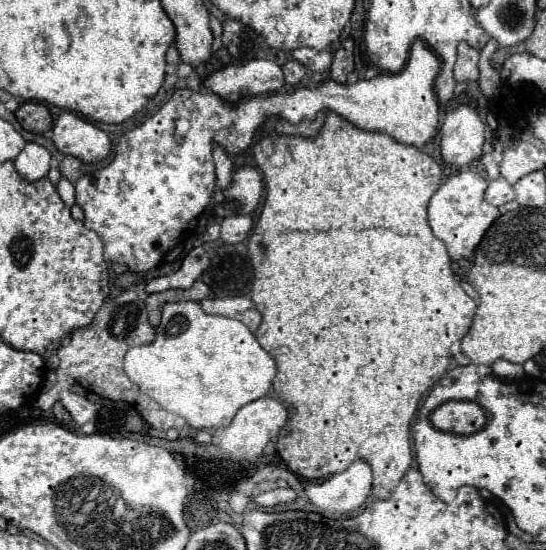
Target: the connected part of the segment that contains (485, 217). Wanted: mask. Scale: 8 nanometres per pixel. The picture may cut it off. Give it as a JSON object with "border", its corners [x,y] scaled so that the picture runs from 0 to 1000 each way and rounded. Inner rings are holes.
{"border":[[[848,307],[833,318],[826,318],[789,358],[786,365],[786,413],[800,435],[808,435],[826,464],[830,475],[841,475],[844,467],[863,471],[870,449],[885,435],[888,420],[903,409],[903,402],[918,391],[914,376],[896,373],[888,365],[888,344],[892,344],[892,322],[881,315],[870,315],[863,307]]]}

